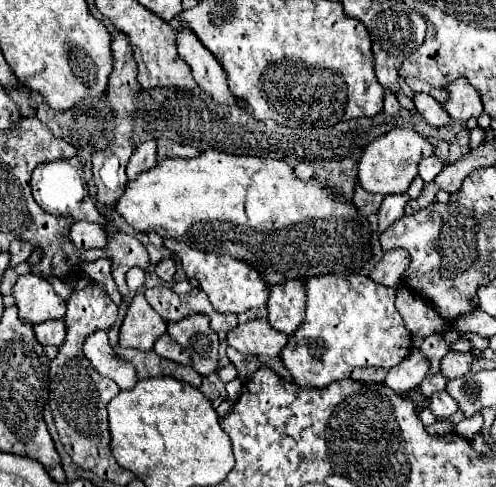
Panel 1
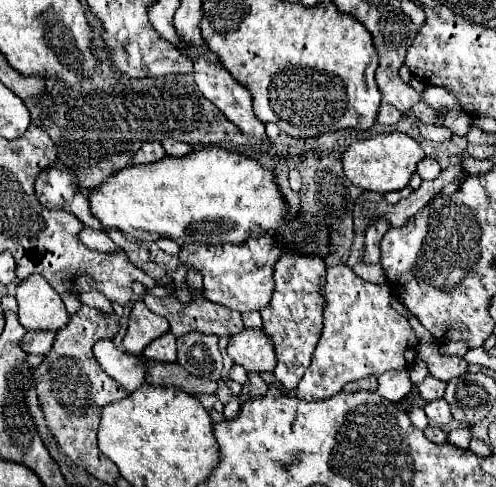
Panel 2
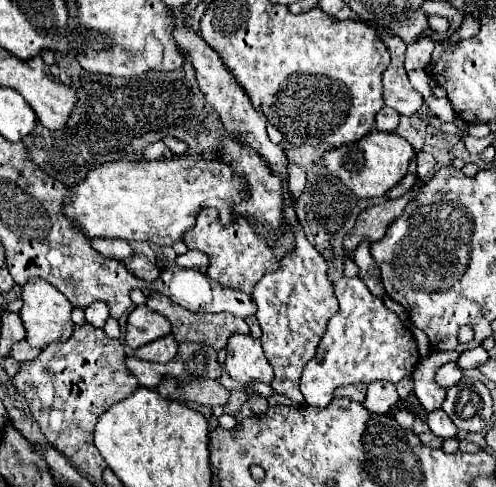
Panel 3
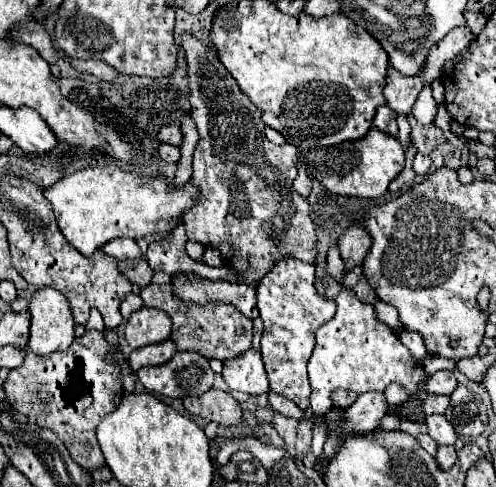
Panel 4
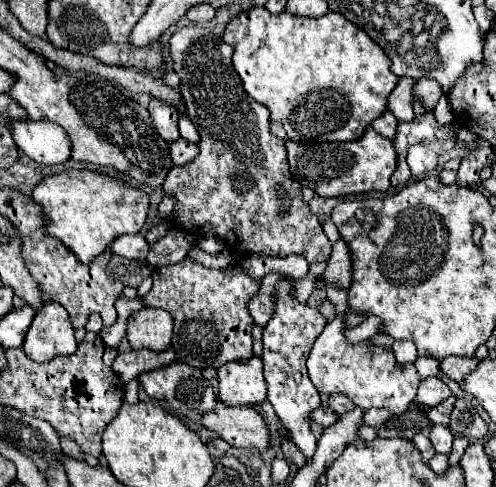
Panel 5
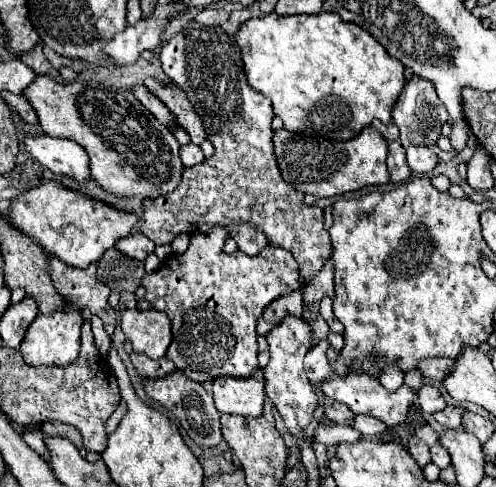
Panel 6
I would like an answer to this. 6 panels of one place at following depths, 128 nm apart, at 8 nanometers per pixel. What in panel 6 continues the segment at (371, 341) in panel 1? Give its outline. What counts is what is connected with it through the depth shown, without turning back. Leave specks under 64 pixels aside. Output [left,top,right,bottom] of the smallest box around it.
[304,340,416,426]

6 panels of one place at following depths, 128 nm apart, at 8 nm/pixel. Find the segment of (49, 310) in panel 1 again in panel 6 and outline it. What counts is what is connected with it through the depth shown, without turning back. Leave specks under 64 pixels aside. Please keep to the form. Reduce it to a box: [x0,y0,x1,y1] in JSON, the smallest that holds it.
[20,312,82,366]

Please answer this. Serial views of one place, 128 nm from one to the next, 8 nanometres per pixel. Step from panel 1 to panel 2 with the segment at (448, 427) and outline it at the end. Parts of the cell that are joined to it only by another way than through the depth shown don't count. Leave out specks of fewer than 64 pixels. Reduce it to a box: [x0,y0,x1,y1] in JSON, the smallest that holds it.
[424,426,448,444]

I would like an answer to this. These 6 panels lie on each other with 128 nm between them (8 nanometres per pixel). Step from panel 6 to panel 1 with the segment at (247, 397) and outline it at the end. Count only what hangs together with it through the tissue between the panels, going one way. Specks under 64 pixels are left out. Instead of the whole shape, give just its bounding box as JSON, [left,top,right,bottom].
[228,320,288,356]

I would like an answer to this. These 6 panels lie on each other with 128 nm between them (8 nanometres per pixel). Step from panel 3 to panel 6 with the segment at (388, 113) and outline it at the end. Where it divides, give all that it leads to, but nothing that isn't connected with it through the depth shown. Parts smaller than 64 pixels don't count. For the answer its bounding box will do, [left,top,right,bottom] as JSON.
[372,120,398,142]

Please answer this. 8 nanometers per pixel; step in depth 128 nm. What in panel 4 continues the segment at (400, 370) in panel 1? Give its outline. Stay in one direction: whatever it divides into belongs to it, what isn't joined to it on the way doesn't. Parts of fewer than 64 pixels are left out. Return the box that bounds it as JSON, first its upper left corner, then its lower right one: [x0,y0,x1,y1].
[340,392,388,436]

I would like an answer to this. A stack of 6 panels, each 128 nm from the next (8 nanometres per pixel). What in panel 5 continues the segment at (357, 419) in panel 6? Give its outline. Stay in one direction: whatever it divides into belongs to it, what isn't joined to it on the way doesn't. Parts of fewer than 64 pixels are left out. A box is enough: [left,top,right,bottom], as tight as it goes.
[311,407,390,427]

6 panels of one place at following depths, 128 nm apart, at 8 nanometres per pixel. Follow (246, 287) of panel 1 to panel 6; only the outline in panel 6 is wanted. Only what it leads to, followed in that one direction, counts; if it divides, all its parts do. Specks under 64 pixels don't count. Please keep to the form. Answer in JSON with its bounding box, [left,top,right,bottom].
[140,22,332,280]

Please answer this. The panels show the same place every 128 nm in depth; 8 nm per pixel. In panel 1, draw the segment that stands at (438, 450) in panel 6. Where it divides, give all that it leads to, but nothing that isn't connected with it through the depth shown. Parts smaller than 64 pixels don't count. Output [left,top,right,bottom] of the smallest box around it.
[430,390,458,418]

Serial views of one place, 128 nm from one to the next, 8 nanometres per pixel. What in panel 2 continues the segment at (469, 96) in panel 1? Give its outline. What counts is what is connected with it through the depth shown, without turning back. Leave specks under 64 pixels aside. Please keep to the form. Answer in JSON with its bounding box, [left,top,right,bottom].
[422,85,462,111]

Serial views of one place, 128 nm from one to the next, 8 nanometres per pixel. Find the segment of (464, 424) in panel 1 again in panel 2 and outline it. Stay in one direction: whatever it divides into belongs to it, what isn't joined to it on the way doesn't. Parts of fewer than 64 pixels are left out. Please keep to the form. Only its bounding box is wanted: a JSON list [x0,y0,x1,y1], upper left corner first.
[448,426,472,448]

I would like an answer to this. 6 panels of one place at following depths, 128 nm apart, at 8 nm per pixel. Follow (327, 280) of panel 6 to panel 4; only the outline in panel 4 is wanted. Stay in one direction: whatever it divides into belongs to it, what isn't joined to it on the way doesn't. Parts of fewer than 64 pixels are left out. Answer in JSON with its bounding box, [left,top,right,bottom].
[338,222,372,270]

